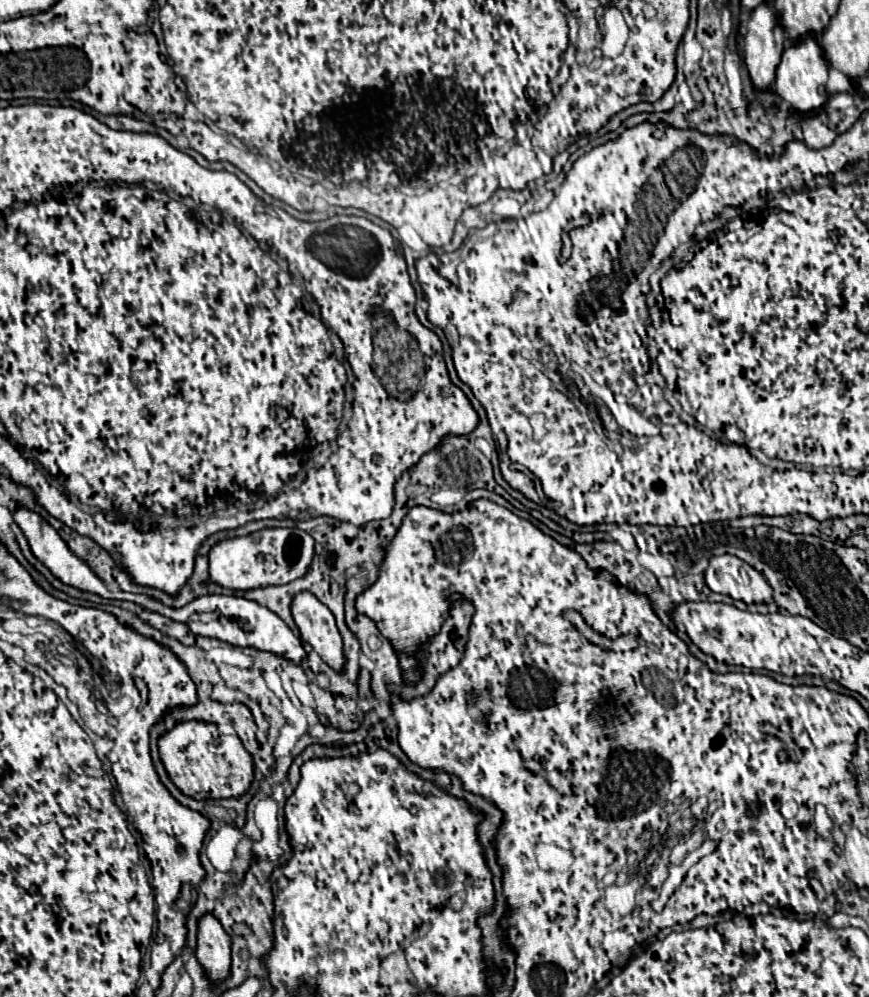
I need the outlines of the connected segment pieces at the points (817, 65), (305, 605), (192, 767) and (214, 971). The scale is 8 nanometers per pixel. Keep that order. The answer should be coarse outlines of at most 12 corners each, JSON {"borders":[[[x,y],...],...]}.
{"borders":[[[814,37],[784,51],[774,89],[794,111],[828,99],[828,63]],[[310,591],[292,601],[300,637],[336,671],[342,639],[332,611]],[[182,721],[158,739],[188,797],[242,795],[254,763],[236,735]],[[212,913],[198,921],[196,959],[214,981],[230,973],[230,935]]]}

